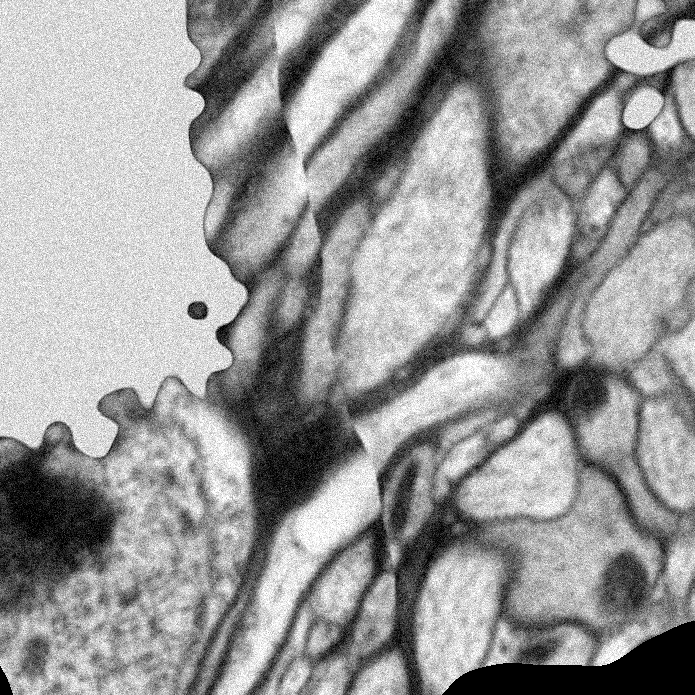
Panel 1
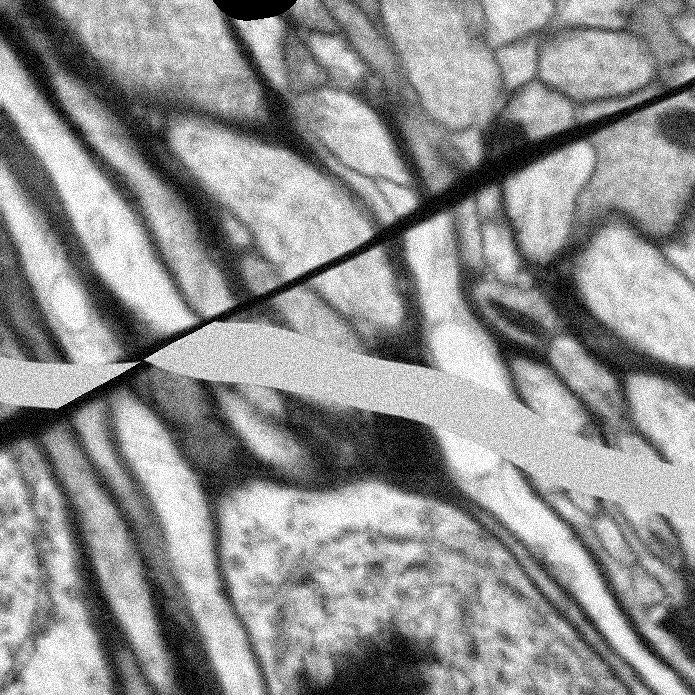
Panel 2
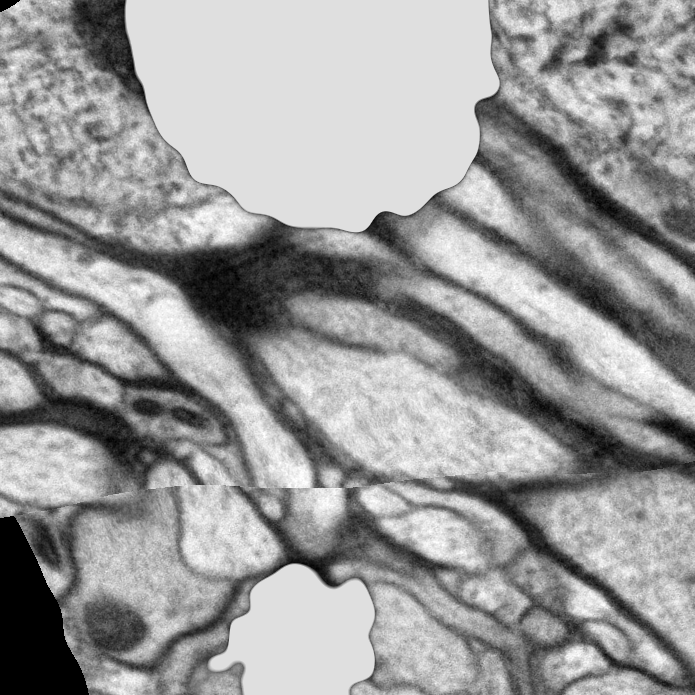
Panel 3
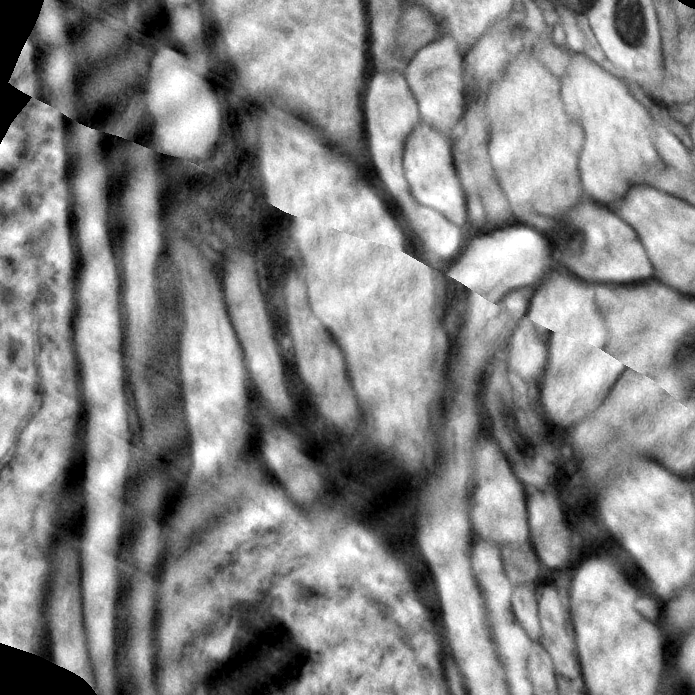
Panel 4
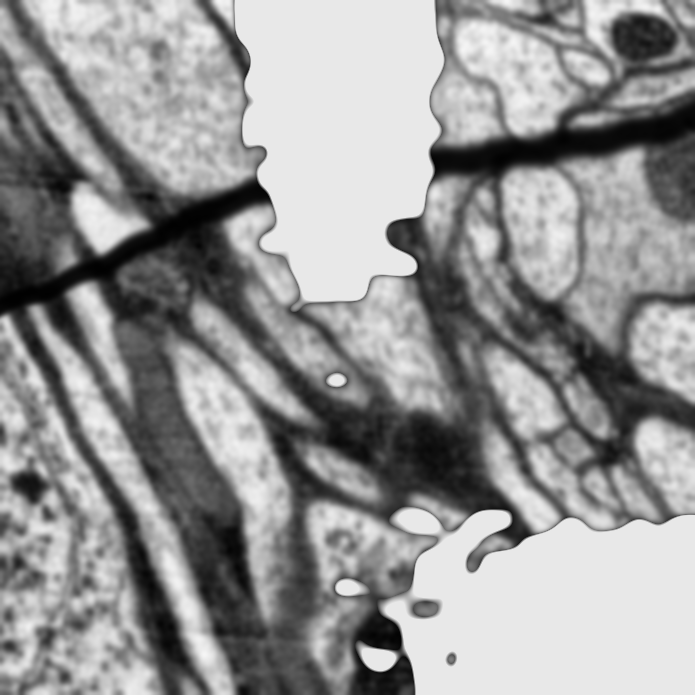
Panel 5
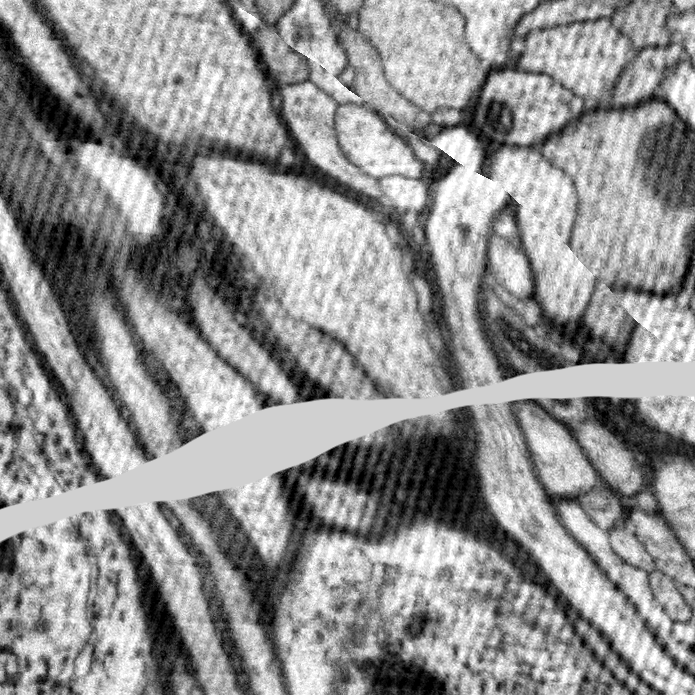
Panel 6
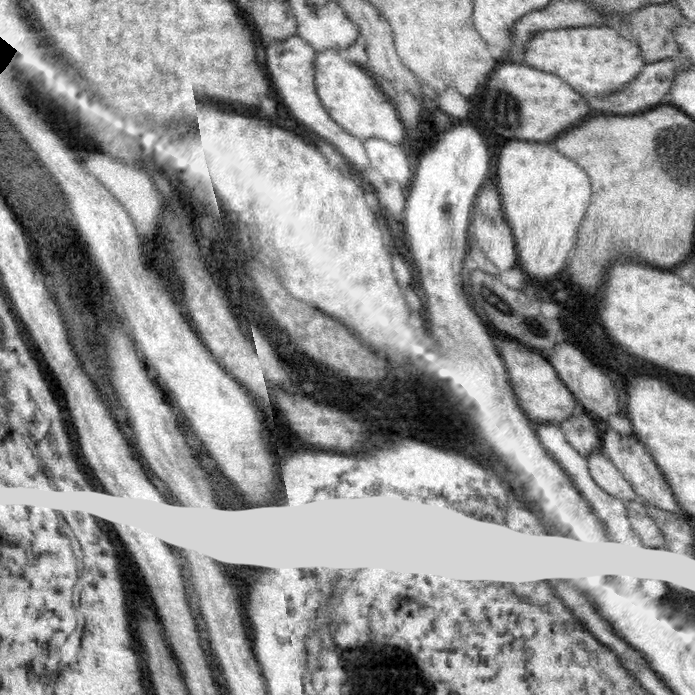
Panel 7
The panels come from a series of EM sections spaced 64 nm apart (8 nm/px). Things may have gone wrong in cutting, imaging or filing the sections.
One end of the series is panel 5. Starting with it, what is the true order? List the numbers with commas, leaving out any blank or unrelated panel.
5, 4, 6, 7, 3, 1, 2

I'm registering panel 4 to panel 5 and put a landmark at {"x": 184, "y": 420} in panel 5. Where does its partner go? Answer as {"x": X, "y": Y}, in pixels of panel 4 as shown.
{"x": 179, "y": 367}

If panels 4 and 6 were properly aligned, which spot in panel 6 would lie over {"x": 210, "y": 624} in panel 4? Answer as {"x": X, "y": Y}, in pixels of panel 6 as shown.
{"x": 347, "y": 694}

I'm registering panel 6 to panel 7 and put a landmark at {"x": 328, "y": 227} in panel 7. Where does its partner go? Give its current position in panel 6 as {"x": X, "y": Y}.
{"x": 346, "y": 255}

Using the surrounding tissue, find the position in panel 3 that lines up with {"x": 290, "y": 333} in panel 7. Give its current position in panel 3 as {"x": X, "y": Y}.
{"x": 388, "y": 312}

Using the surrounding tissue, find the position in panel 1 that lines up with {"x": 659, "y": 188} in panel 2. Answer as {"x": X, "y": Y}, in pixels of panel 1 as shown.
{"x": 556, "y": 587}

